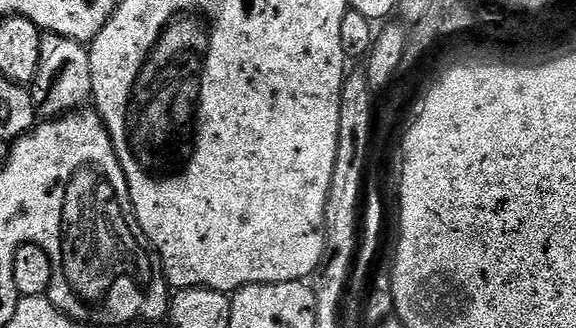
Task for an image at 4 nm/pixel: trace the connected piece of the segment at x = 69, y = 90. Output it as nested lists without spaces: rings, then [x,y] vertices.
[[[41,34],[38,73],[31,92],[37,116],[41,120],[58,119],[62,115],[81,110],[92,97],[88,47],[70,37]]]

